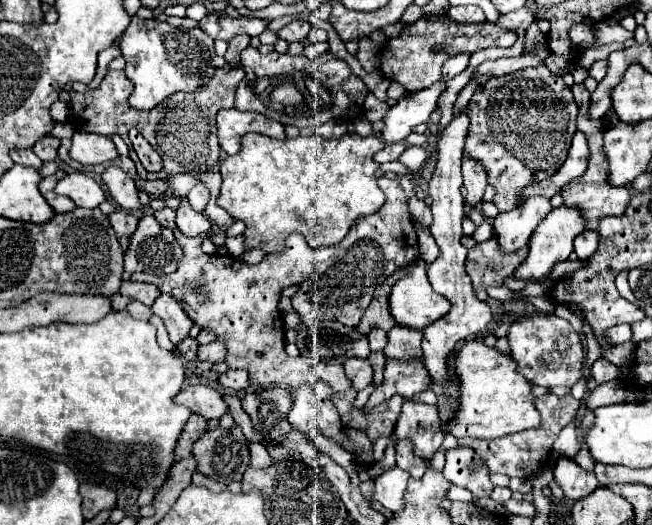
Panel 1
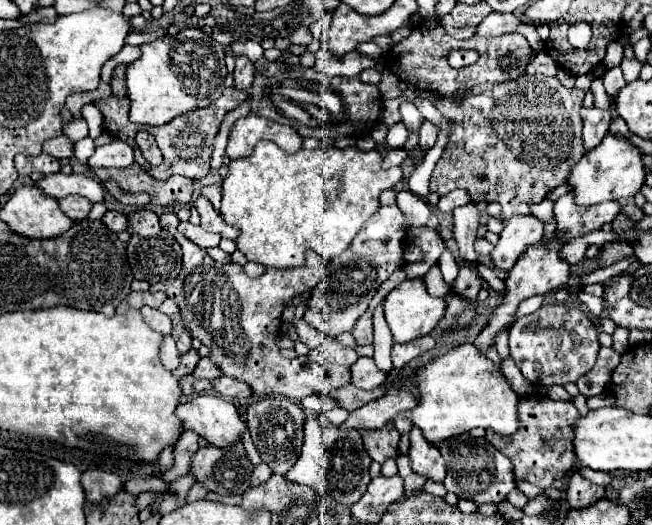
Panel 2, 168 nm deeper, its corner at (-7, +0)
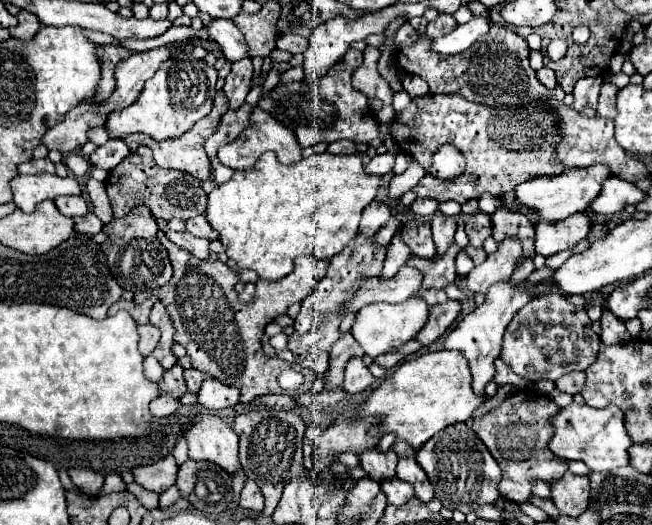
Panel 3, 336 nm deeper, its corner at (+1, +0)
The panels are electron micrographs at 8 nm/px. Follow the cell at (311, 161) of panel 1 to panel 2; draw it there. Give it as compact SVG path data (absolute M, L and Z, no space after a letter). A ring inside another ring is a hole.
M262 141L260 145L254 147L252 155L250 157L244 157L244 159L234 159L230 161L228 165L228 175L226 179L222 181L222 207L220 207L220 215L226 223L234 225L240 229L240 237L236 239L236 245L238 249L246 255L248 261L256 261L256 263L262 263L266 267L298 267L304 263L304 251L306 249L314 249L316 253L320 253L326 261L338 257L344 249L348 249L348 245L352 243L354 235L360 231L360 227L368 221L368 217L380 207L380 193L384 189L390 189L394 187L400 179L402 179L402 171L400 169L384 169L382 167L382 151L376 147L372 151L360 151L356 145L348 145L344 149L336 149L336 147L318 147L318 149L300 149L296 153L286 153L286 151L280 151L280 147L276 147L276 143L272 141Z

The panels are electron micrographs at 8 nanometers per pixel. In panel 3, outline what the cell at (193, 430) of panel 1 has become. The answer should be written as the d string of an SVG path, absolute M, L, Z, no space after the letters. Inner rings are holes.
M168 455L166 459L160 459L152 465L132 469L134 481L154 493L162 493L168 487L172 487L176 483L176 473L178 473L178 465L172 455Z

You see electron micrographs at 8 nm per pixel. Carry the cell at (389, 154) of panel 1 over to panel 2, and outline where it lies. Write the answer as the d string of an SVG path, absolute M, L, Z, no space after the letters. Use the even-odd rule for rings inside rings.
M390 149L386 155L384 155L384 167L386 169L390 169L390 167L394 167L394 165L400 165L404 159L408 157L408 153L404 151L404 149Z

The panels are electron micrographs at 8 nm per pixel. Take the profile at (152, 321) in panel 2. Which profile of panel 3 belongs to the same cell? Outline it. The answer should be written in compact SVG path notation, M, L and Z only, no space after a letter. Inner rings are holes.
M148 323L148 325L138 325L138 333L140 333L140 353L148 357L160 341L160 331L152 323Z

